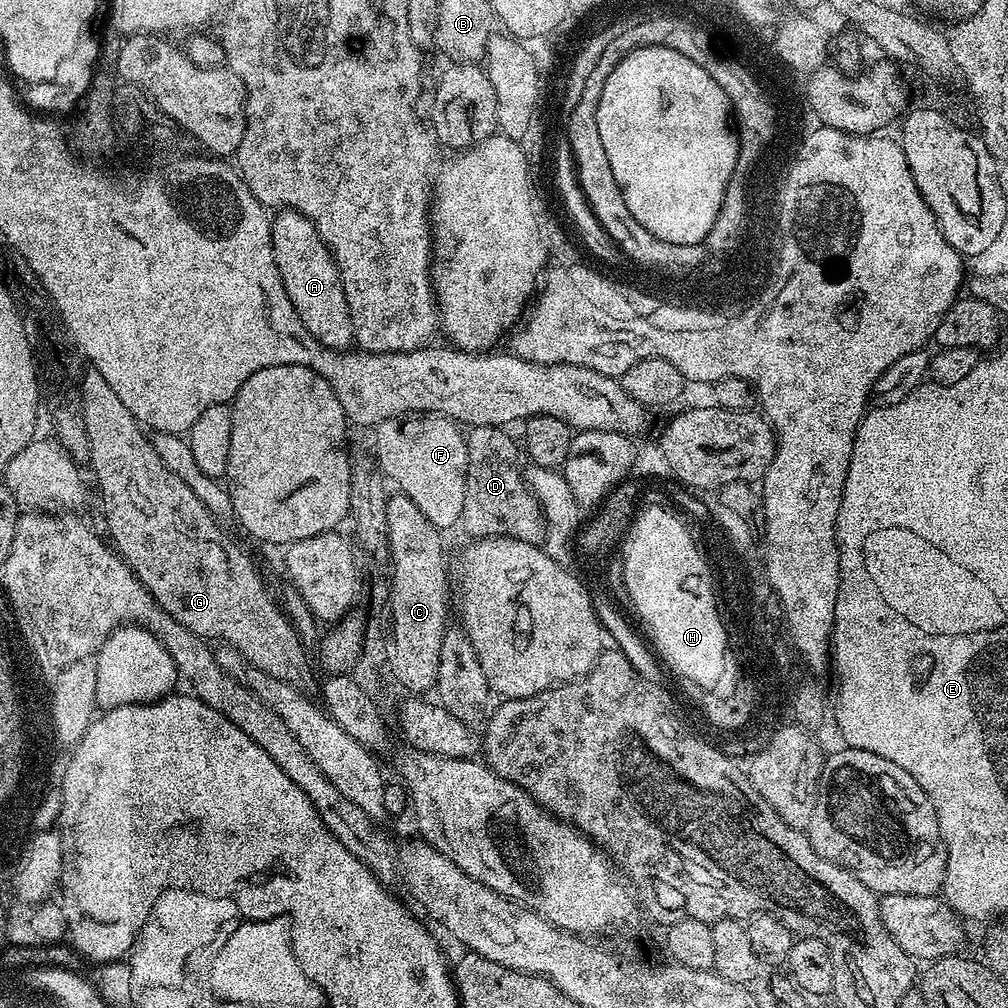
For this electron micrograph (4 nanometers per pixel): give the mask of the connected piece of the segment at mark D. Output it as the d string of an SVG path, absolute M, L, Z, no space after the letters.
M478 426L472 428L467 433L468 443L468 490L465 494L465 508L462 510L459 523L464 526L465 530L472 535L472 538L487 538L489 536L505 536L506 538L514 538L515 540L521 540L527 544L534 544L537 546L543 545L544 542L544 515L542 510L538 506L538 502L532 497L532 489L528 487L526 483L525 473L522 471L522 464L520 468L520 456L522 457L521 449L516 449L516 444L507 436L505 429L500 426Z

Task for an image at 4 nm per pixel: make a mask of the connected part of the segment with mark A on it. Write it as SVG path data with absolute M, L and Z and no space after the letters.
M277 211L272 220L272 249L284 289L290 294L290 300L302 318L302 326L306 326L306 330L310 330L312 337L324 348L351 349L354 329L348 299L340 281L340 268L310 218L301 212Z

